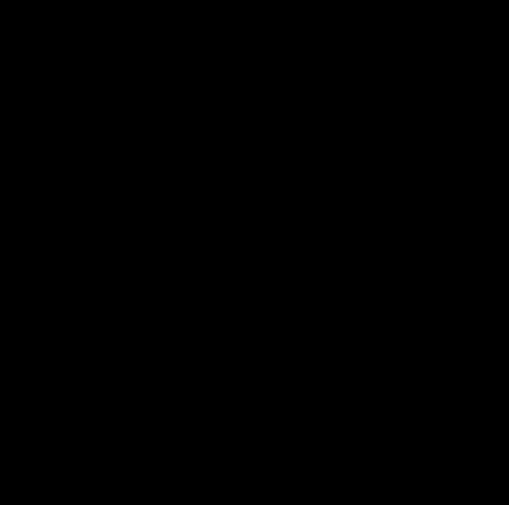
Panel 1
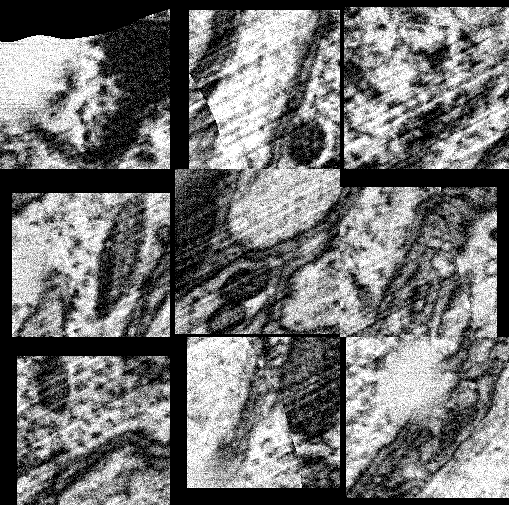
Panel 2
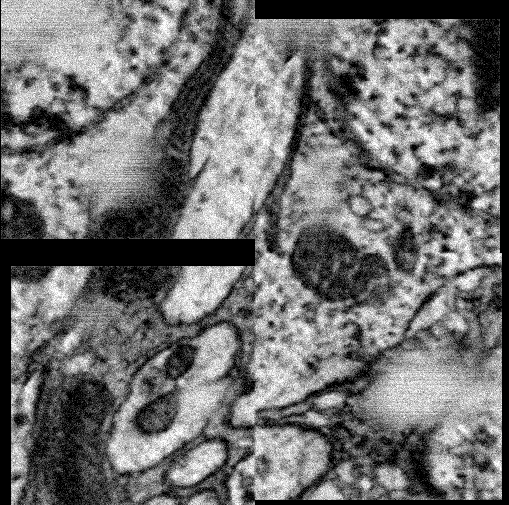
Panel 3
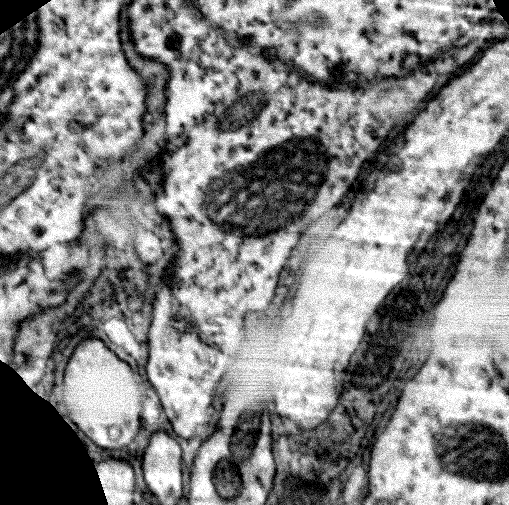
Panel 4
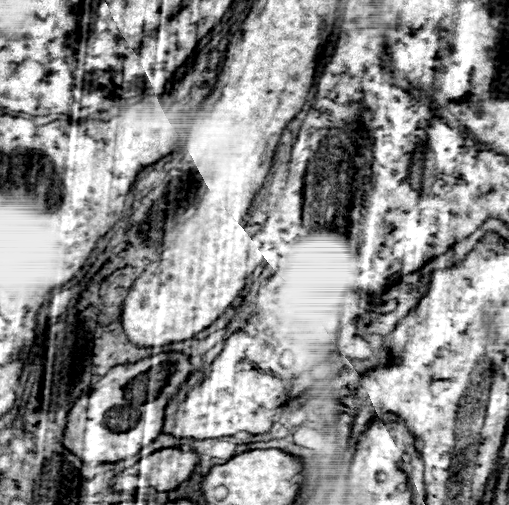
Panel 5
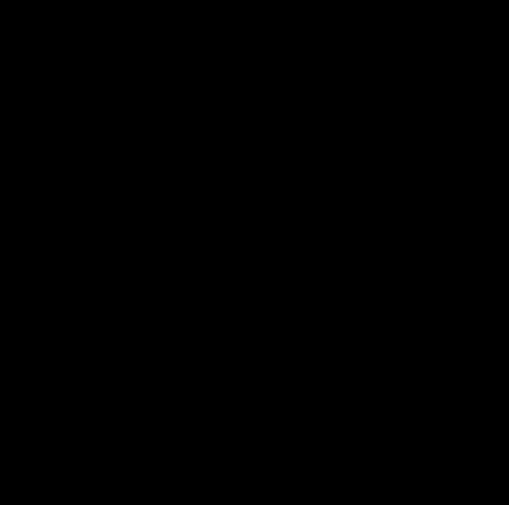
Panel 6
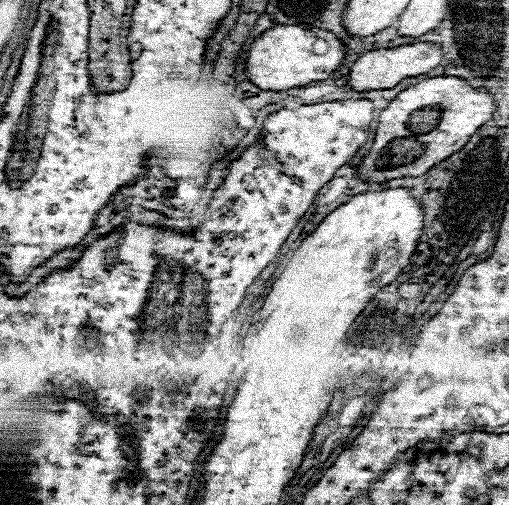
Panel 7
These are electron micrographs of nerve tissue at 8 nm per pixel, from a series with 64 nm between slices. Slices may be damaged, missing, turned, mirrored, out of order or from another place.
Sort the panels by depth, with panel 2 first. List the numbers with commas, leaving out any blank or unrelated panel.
2, 7, 5, 4, 3

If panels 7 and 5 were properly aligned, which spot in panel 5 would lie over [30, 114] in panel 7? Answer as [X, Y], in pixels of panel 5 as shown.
[483, 388]

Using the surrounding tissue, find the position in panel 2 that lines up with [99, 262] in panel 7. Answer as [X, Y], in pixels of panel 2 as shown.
[47, 480]

